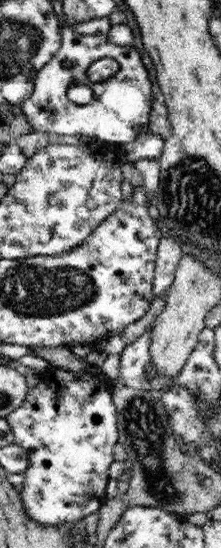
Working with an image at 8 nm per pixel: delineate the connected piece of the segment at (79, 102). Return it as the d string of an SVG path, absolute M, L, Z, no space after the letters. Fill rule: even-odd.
M63 28L60 49L37 73L32 95L23 100L20 109L36 133L49 135L52 139L56 135L88 135L88 137L95 137L108 143L125 144L134 141L150 123L152 93L154 93L152 89L154 89L154 85L150 81L148 71L136 48L126 44L116 44L104 32L82 33L74 29ZM102 57L116 59L119 70L106 80L92 82L88 79L86 71L94 61L98 61ZM64 61L70 61L71 65L63 71L61 64Z

